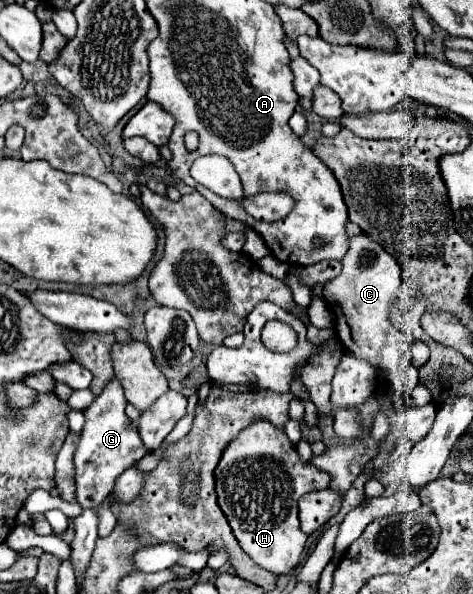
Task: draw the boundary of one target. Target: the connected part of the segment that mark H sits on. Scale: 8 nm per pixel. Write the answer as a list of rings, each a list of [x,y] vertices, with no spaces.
[[[259,421],[223,451],[223,457],[215,469],[217,503],[225,513],[235,539],[251,555],[251,559],[275,575],[291,573],[305,549],[307,535],[299,529],[297,499],[313,489],[329,487],[329,475],[313,465],[305,465],[297,449],[289,443],[283,429]]]

